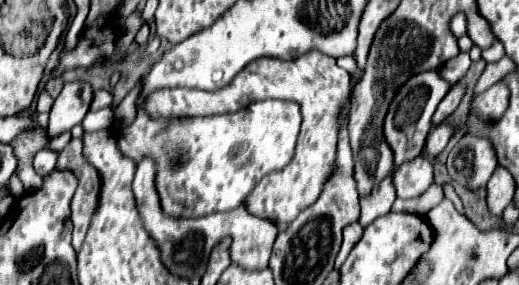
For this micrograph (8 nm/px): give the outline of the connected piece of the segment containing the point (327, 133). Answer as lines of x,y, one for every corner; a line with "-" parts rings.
311,50
295,60
277,60
277,58
259,58
253,60
233,82
215,92
201,92
197,88
165,88
153,92
145,102
143,108
159,116
207,116
207,114
221,114
221,112
237,112
245,108
250,102
277,98
277,100
293,100
301,106
301,132
297,138
297,148
293,160
279,172
267,174
255,190
247,196
247,210
259,218
273,220
275,224
289,224
297,214
311,206
323,184
333,172
335,164
335,148
337,148
337,114
341,114
345,102
351,94
351,78
349,72
341,70
333,56
321,54
319,50

